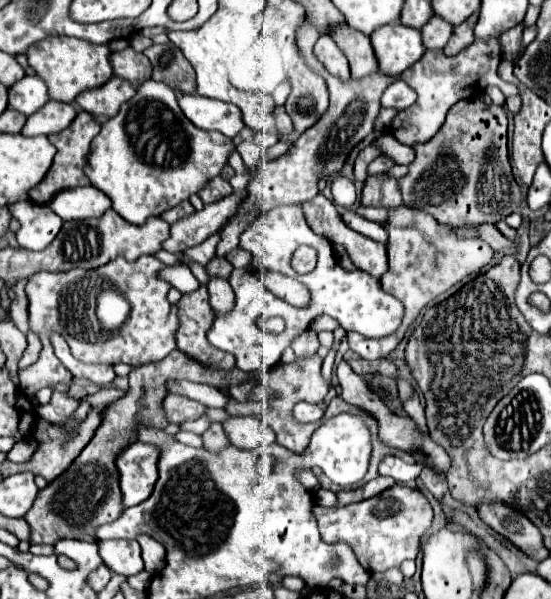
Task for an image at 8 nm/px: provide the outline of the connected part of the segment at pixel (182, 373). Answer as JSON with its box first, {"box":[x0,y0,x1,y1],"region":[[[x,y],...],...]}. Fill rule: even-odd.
{"box":[24,350,248,544],"region":[[[172,350],[164,360],[160,362],[150,362],[150,364],[140,364],[140,366],[134,366],[132,372],[130,372],[130,392],[128,396],[112,402],[110,406],[106,406],[102,410],[102,424],[100,428],[96,430],[94,438],[90,440],[90,444],[80,452],[80,456],[72,462],[72,466],[62,474],[58,476],[52,484],[48,484],[44,490],[38,492],[38,498],[34,502],[34,506],[30,508],[30,512],[24,516],[24,520],[30,524],[32,528],[32,534],[30,534],[30,542],[32,544],[56,544],[58,540],[62,538],[74,538],[74,540],[86,540],[86,542],[94,542],[96,540],[96,534],[94,530],[106,522],[112,522],[114,518],[118,518],[118,514],[122,514],[124,506],[122,506],[122,500],[120,500],[120,490],[118,490],[118,470],[114,466],[114,458],[118,456],[118,450],[122,446],[128,446],[132,442],[132,428],[136,422],[144,422],[144,424],[150,424],[150,426],[158,426],[158,428],[166,428],[168,426],[168,418],[166,418],[166,412],[164,412],[164,398],[166,398],[166,390],[164,390],[164,382],[166,380],[188,380],[194,383],[205,383],[216,388],[226,388],[226,386],[232,386],[232,384],[242,384],[246,382],[248,376],[246,372],[234,368],[230,374],[226,372],[220,372],[220,370],[210,370],[210,368],[204,368],[200,366],[198,362],[194,362],[192,358],[188,358],[186,354],[182,354],[180,350]]]}

